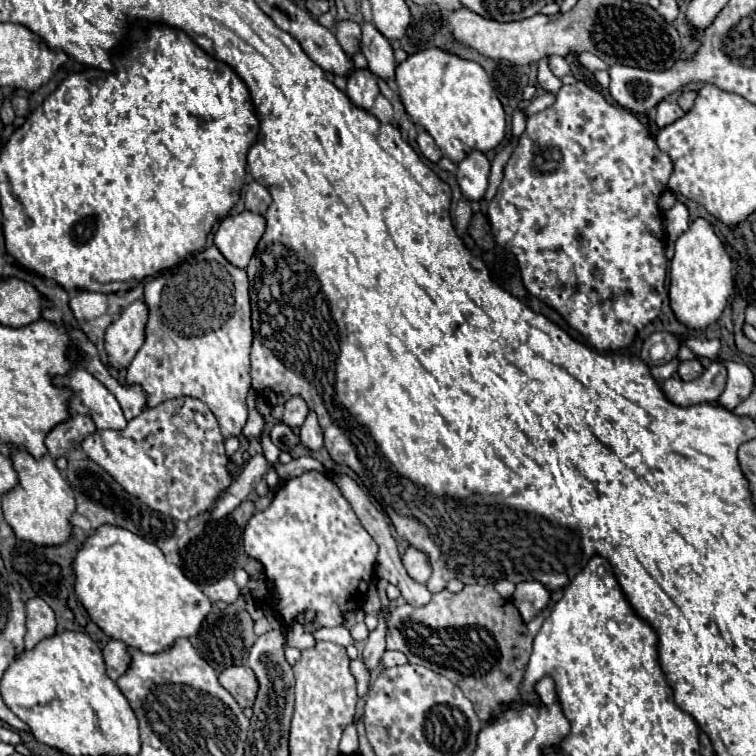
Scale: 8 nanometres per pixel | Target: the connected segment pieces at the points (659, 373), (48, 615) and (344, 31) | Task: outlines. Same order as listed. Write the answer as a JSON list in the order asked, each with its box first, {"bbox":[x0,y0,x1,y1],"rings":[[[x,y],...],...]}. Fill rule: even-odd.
[{"bbox":[655,358,679,380],"rings":[[[677,358],[671,360],[671,362],[667,362],[667,364],[657,366],[657,368],[655,368],[655,378],[657,378],[657,380],[667,380],[667,378],[671,378],[671,376],[675,374],[677,366],[679,366],[679,360],[677,360]]]},{"bbox":[25,598,55,650],"rings":[[[31,598],[25,604],[27,608],[27,636],[25,646],[27,650],[33,648],[39,640],[55,634],[55,614],[41,598]]]},{"bbox":[335,20,361,56],"rings":[[[343,20],[337,24],[335,36],[347,54],[353,56],[357,50],[361,50],[361,28],[359,28],[359,24],[355,24],[351,20]]]}]

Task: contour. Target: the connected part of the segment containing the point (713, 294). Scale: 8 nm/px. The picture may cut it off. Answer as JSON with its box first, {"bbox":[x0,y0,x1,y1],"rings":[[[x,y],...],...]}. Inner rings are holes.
{"bbox":[669,218,733,330],"rings":[[[697,218],[685,234],[675,242],[675,256],[671,260],[669,304],[675,318],[691,330],[703,330],[713,324],[725,310],[733,294],[733,262],[725,252],[723,242],[715,236],[711,224]]]}

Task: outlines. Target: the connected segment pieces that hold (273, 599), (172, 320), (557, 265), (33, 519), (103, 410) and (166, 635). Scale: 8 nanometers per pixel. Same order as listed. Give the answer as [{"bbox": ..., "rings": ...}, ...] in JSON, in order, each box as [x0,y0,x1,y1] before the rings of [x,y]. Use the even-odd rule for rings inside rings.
[{"bbox":[243,472,377,626],"rings":[[[321,472],[287,480],[269,508],[249,518],[243,548],[263,564],[273,586],[261,600],[271,604],[285,626],[295,624],[305,612],[313,612],[319,626],[341,626],[347,612],[361,608],[377,558],[375,540],[361,526],[351,504],[339,496],[333,480]]]},{"bbox":[125,246,253,438],"rings":[[[211,246],[203,252],[187,256],[173,270],[165,270],[145,284],[143,302],[149,308],[149,318],[145,326],[145,342],[135,354],[127,368],[125,382],[129,386],[137,384],[145,392],[147,408],[153,408],[165,400],[191,396],[199,398],[209,406],[219,422],[223,438],[239,436],[247,422],[247,394],[251,390],[249,376],[249,350],[253,340],[251,330],[251,310],[249,310],[249,280],[247,272],[233,266],[223,258],[223,254]]]},{"bbox":[489,82,673,352],"rings":[[[583,82],[563,86],[557,94],[557,100],[553,106],[545,108],[543,112],[533,114],[527,120],[525,132],[519,136],[519,142],[505,166],[505,176],[497,188],[495,198],[489,204],[489,222],[495,242],[505,248],[507,252],[515,254],[521,270],[523,284],[527,292],[547,306],[553,306],[565,322],[583,334],[583,338],[599,352],[617,352],[621,348],[627,348],[633,344],[635,334],[653,322],[661,310],[663,292],[665,292],[665,276],[667,276],[667,258],[665,258],[665,232],[663,232],[663,216],[659,212],[659,198],[667,190],[667,180],[673,172],[673,162],[667,154],[659,150],[655,144],[655,138],[647,132],[647,128],[639,122],[639,118],[625,108],[615,108],[607,104],[607,100],[589,88]]]},{"bbox":[3,450,75,546],"rings":[[[13,450],[11,464],[19,476],[19,484],[3,494],[3,516],[7,524],[15,530],[19,540],[27,540],[37,546],[63,544],[71,534],[69,518],[75,512],[75,498],[73,490],[57,470],[55,460],[49,454],[37,460],[25,450]]]},{"bbox":[51,366,127,430],"rings":[[[73,366],[65,376],[55,376],[51,382],[59,388],[71,388],[71,414],[89,414],[99,430],[123,430],[127,426],[117,398],[87,370]]]},{"bbox":[71,524,211,654],"rings":[[[103,524],[97,530],[93,530],[93,534],[77,550],[71,568],[75,572],[77,598],[85,606],[91,620],[107,636],[121,640],[127,646],[139,648],[147,654],[155,654],[169,648],[177,638],[195,636],[201,628],[203,618],[211,612],[209,598],[201,592],[201,588],[195,582],[191,582],[181,572],[179,566],[169,564],[155,544],[149,544],[141,536],[119,526]]]}]

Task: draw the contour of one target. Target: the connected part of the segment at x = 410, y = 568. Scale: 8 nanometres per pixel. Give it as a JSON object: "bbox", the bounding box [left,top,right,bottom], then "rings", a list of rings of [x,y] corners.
{"bbox":[403,546,431,584],"rings":[[[413,546],[407,548],[407,552],[405,552],[405,556],[403,556],[403,566],[405,566],[407,574],[409,574],[415,582],[419,582],[419,584],[425,584],[425,582],[429,580],[429,576],[431,576],[429,558],[427,558],[423,552],[419,552],[417,548],[413,548]]]}

